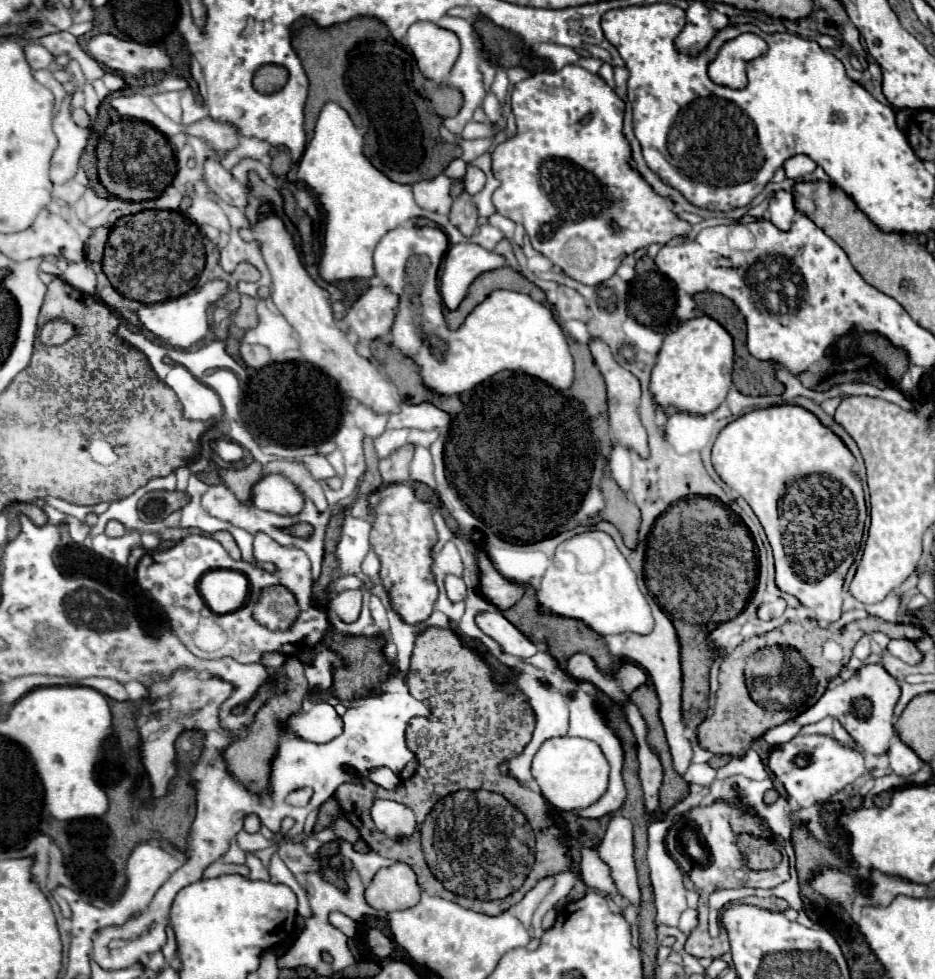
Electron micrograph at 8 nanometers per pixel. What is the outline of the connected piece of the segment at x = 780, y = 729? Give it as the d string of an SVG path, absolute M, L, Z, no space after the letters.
M880 664L862 666L848 682L844 682L832 690L826 690L824 696L812 708L808 708L804 714L796 716L792 722L786 722L786 724L780 724L780 726L768 730L764 734L764 740L772 746L784 744L784 742L792 740L800 732L802 726L810 724L810 722L818 722L820 718L832 716L846 728L846 732L856 740L856 744L864 752L882 756L882 754L888 754L890 738L894 736L892 716L894 716L894 706L896 706L898 698L900 698L898 682Z

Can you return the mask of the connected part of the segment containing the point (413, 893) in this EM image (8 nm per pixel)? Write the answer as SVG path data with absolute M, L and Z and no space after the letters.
M402 862L378 870L368 884L364 898L372 908L384 912L416 906L416 902L420 900L420 888L416 884L414 870Z

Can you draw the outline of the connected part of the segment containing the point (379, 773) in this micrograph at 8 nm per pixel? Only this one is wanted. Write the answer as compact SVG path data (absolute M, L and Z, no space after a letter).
M372 768L372 770L364 776L364 780L370 780L370 782L374 782L374 784L386 788L386 790L396 788L398 782L400 782L398 776L396 776L392 770L388 770L388 768Z

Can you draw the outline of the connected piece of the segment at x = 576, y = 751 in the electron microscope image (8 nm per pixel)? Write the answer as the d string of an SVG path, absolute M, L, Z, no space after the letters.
M550 738L546 740L540 750L534 754L532 762L532 778L540 786L542 796L556 812L566 812L574 808L584 808L596 802L600 794L606 792L608 786L608 762L592 740L584 738Z

